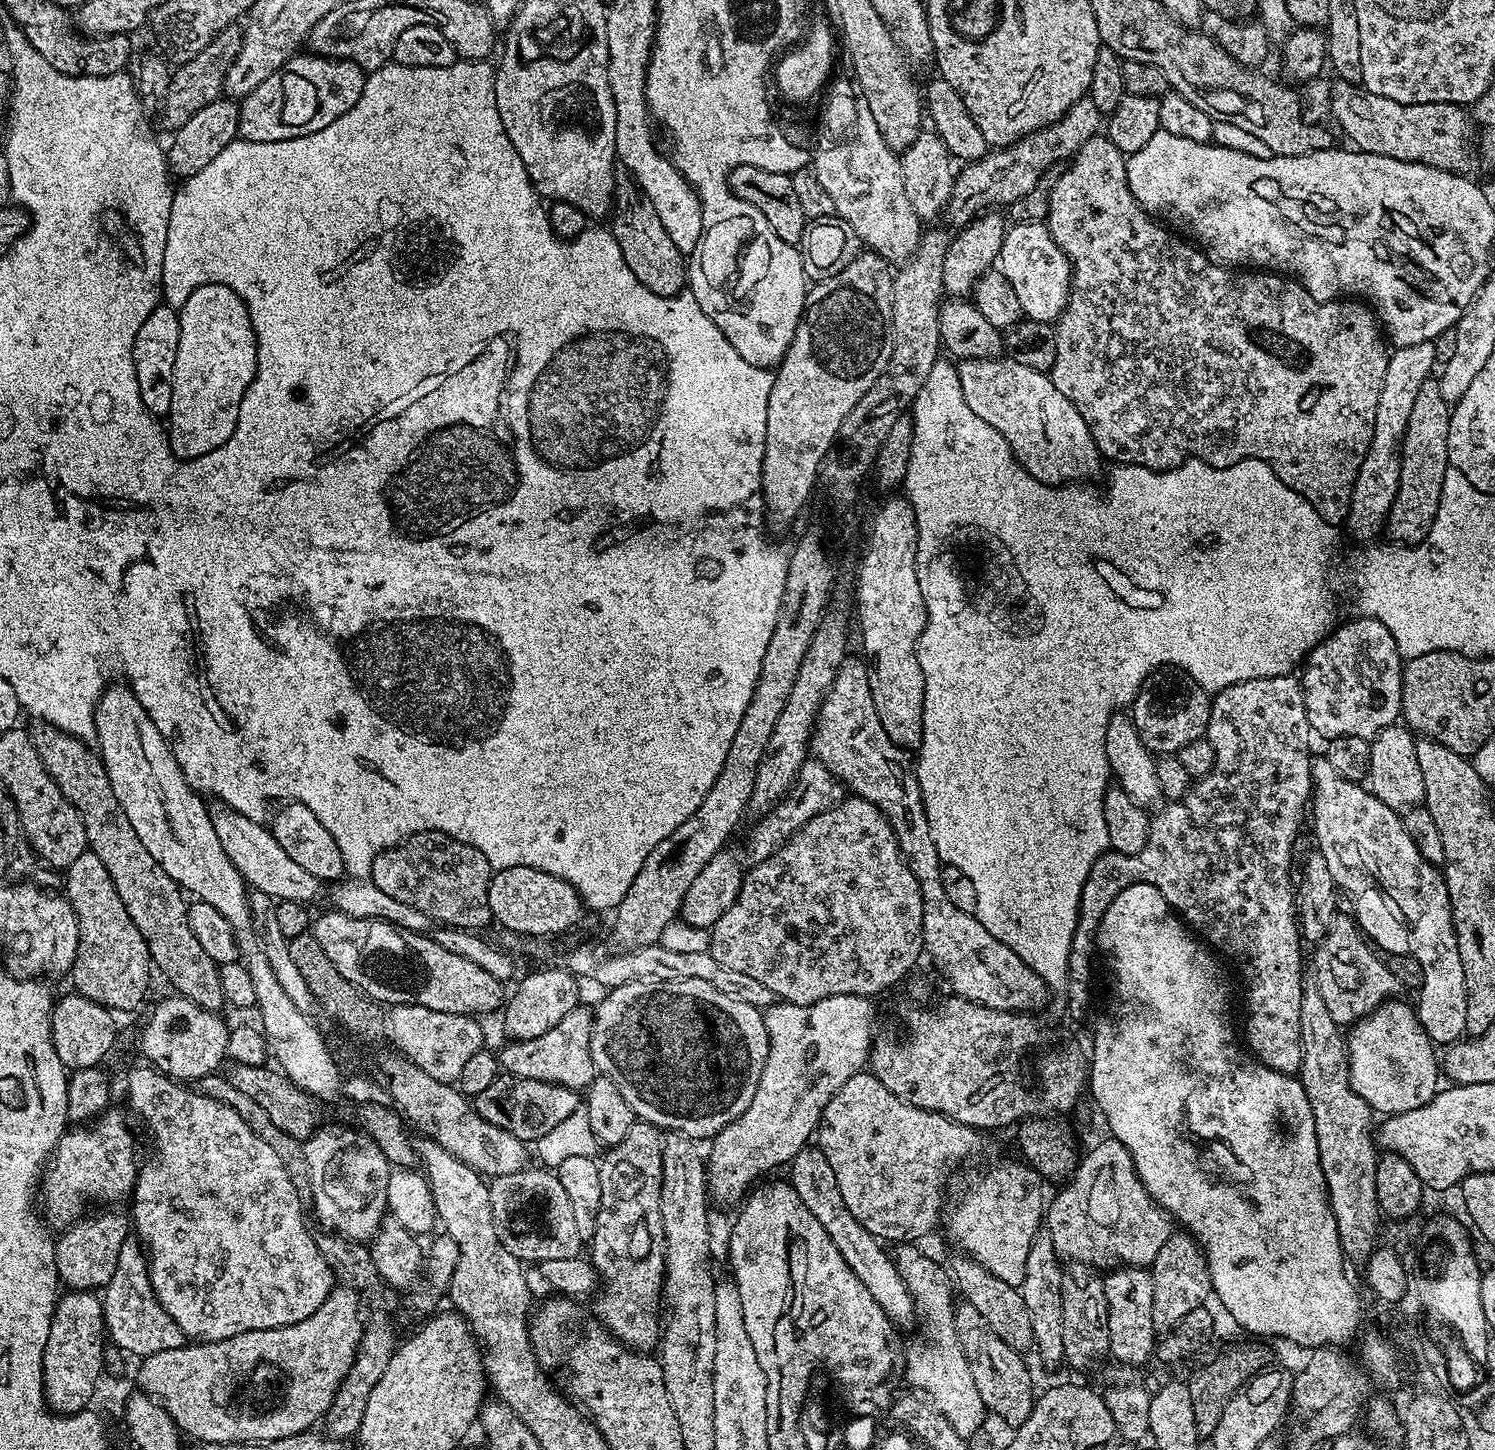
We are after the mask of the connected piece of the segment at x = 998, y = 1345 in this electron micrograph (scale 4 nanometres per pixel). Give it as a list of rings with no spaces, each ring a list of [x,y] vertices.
[[[967,1302],[957,1303],[954,1307],[954,1330],[958,1338],[958,1346],[962,1346],[962,1354],[970,1366],[970,1378],[974,1378],[974,1386],[978,1386],[978,1394],[982,1398],[985,1409],[996,1416],[1001,1416],[1011,1426],[1019,1426],[1026,1422],[1034,1403],[1032,1392],[1032,1372],[1028,1369],[1025,1357],[1006,1346],[998,1338],[997,1331],[982,1317],[977,1307]]]

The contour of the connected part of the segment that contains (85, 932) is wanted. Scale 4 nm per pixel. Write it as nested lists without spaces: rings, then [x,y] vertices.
[[[91,850],[78,854],[66,870],[62,888],[74,906],[80,931],[78,954],[70,973],[76,987],[73,989],[90,998],[90,1002],[112,1009],[113,1013],[134,1011],[148,992],[152,972],[154,976],[152,955],[146,946],[146,938],[138,934],[138,926],[134,926],[130,914],[126,914],[126,906],[122,906],[122,898],[118,898],[118,890],[114,890],[114,882],[106,866],[102,866],[102,858]]]

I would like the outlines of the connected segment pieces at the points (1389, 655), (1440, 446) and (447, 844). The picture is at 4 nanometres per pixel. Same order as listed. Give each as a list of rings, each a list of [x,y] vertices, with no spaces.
[[[1357,615],[1355,619],[1348,620],[1345,624],[1337,623],[1332,631],[1309,651],[1302,664],[1304,676],[1301,675],[1299,681],[1304,687],[1308,725],[1317,737],[1324,736],[1325,741],[1339,736],[1353,736],[1370,742],[1382,730],[1401,719],[1404,664],[1394,642],[1394,634],[1390,634],[1390,630],[1382,626],[1382,622],[1369,616]]]
[[[1429,378],[1422,382],[1422,390],[1418,390],[1418,398],[1414,402],[1414,410],[1410,410],[1410,420],[1406,422],[1404,441],[1400,444],[1400,481],[1398,482],[1398,494],[1394,498],[1394,506],[1388,515],[1386,525],[1387,535],[1392,535],[1393,541],[1404,546],[1417,544],[1428,536],[1430,526],[1434,522],[1434,514],[1438,514],[1440,495],[1442,494],[1442,482],[1446,478],[1448,469],[1448,418],[1450,406],[1442,398],[1439,379]]]
[[[419,832],[408,837],[401,844],[395,844],[393,848],[385,848],[380,852],[378,858],[374,860],[370,882],[397,902],[406,902],[406,906],[414,906],[414,910],[422,910],[422,914],[426,914],[433,921],[440,920],[436,922],[441,925],[449,928],[484,930],[480,928],[493,923],[488,901],[493,871],[482,850],[461,840],[455,840],[452,836],[441,836],[438,832]]]

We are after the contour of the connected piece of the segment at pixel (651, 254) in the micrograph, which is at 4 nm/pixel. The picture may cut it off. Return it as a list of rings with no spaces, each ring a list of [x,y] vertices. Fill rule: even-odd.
[[[620,170],[616,173],[616,198],[614,201],[614,211],[611,213],[610,231],[612,237],[618,242],[618,250],[622,250],[622,258],[626,258],[626,266],[634,273],[634,278],[659,296],[679,296],[686,288],[686,256],[674,246],[674,241],[670,234],[666,234],[662,221],[658,219],[658,210],[654,210],[654,202],[646,198],[642,186],[632,177],[631,172]]]

